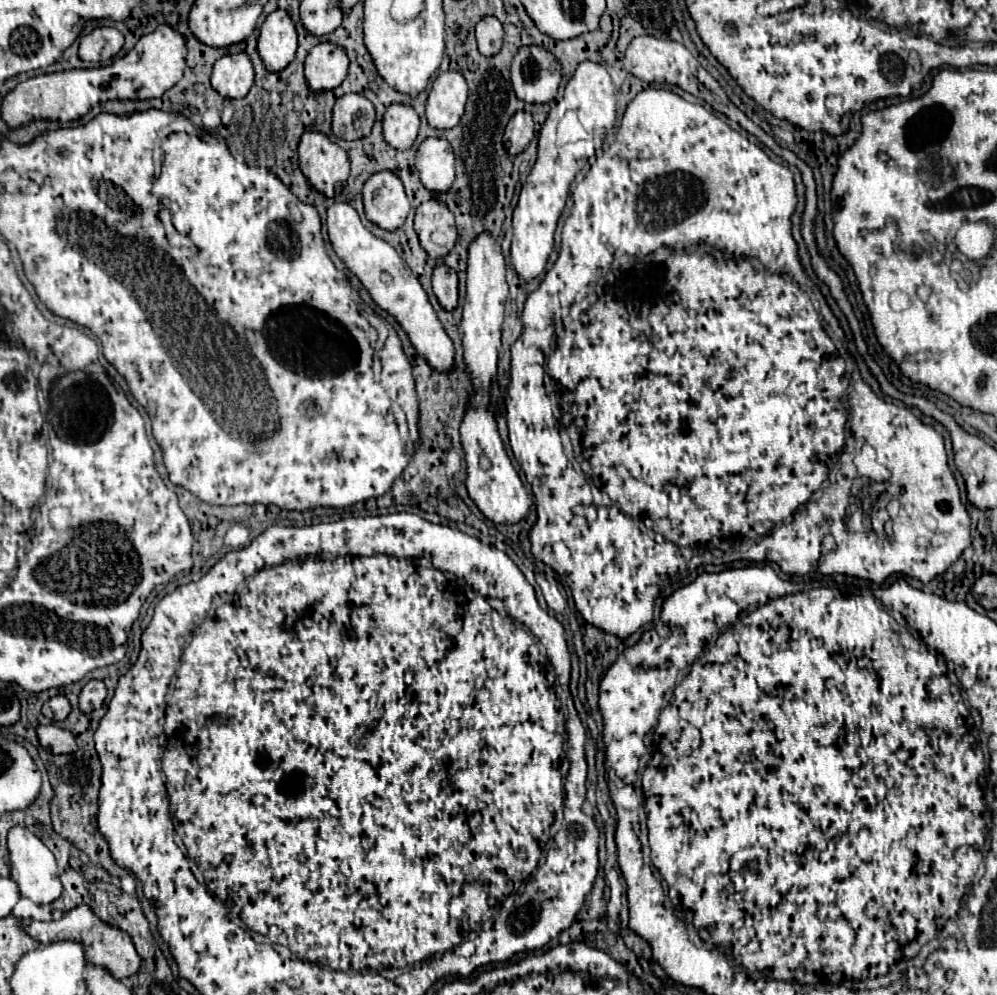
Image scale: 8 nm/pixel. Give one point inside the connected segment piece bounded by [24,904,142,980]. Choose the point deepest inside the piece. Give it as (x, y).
(104, 944)

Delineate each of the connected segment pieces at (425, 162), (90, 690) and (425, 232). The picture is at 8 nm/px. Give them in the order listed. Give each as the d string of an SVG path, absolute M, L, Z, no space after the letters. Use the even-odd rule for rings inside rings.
M426 138L416 150L422 184L432 192L446 192L454 182L454 152L444 138Z
M90 680L80 692L80 710L92 712L92 710L100 708L106 700L106 694L108 694L108 690L102 680Z
M430 198L416 208L414 230L422 248L434 258L446 256L456 242L454 216L450 208L436 198Z

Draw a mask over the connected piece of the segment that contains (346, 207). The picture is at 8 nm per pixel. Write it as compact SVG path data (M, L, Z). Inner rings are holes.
M334 202L328 208L328 238L332 242L334 252L344 260L344 264L360 278L360 282L368 288L372 300L390 312L398 324L406 330L412 346L420 356L428 360L436 370L452 370L454 368L454 346L446 336L426 290L418 282L416 274L410 266L398 256L398 252L380 236L374 236L360 220L358 212L346 202Z

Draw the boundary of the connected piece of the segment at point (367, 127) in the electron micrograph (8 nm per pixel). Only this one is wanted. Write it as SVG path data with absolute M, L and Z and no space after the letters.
M348 92L334 104L332 130L346 140L368 136L374 124L374 104L360 92Z

